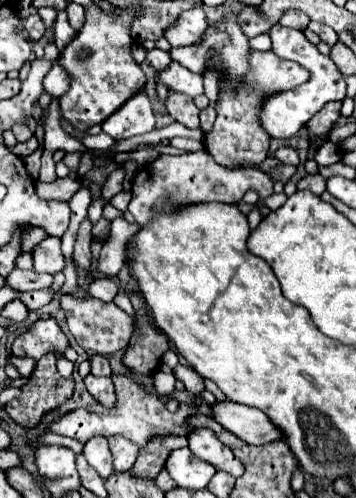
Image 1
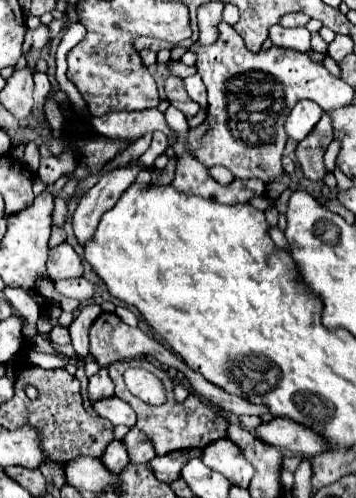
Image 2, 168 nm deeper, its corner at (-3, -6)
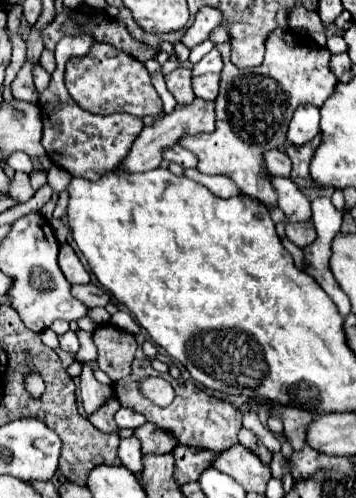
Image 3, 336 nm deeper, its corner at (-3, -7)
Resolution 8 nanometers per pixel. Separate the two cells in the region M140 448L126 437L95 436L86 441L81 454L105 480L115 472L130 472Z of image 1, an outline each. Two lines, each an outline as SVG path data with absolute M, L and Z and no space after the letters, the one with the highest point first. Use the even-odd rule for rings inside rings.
M91 437L84 444L81 454L89 461L89 465L96 469L100 477L107 479L114 472L113 456L109 449L107 437Z
M110 436L108 441L113 456L114 472L130 472L130 468L134 465L141 447L121 436Z

